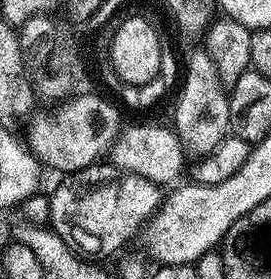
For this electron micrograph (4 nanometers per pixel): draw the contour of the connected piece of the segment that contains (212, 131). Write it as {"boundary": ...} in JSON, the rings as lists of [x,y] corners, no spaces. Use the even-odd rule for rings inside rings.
{"boundary":[[[197,47],[187,58],[181,92],[173,112],[173,129],[182,145],[196,155],[209,154],[228,137],[230,106],[225,83],[215,69],[215,62],[204,47]]]}

